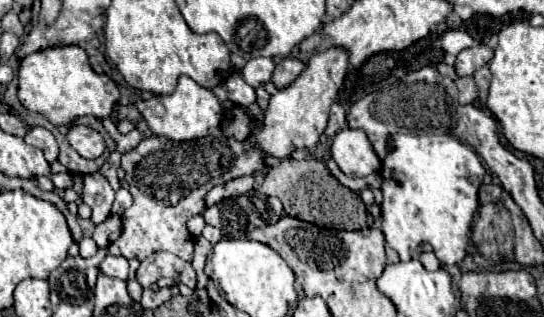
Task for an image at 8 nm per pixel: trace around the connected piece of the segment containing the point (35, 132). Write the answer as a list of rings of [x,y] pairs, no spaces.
[[[31,128],[25,136],[27,144],[43,150],[43,154],[47,156],[47,162],[55,162],[57,156],[59,156],[59,148],[57,148],[57,142],[53,138],[53,134],[45,128]]]

